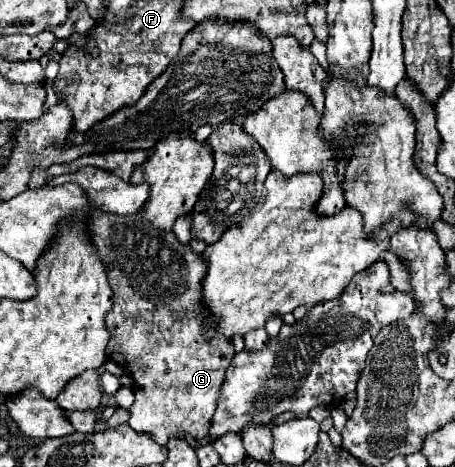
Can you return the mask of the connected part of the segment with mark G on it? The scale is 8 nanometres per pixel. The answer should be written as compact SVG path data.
M94 207L90 213L90 231L98 255L106 263L110 273L110 287L114 291L116 305L106 315L106 327L110 331L110 341L106 357L120 367L124 367L134 379L136 401L130 407L128 425L136 431L150 433L160 445L166 445L170 437L192 435L204 439L210 429L210 421L216 409L218 393L222 391L222 381L226 369L234 357L234 347L222 337L214 341L204 341L202 337L202 295L200 283L206 273L206 261L202 255L190 251L190 245L182 245L172 231L160 231L134 215L112 215Z

